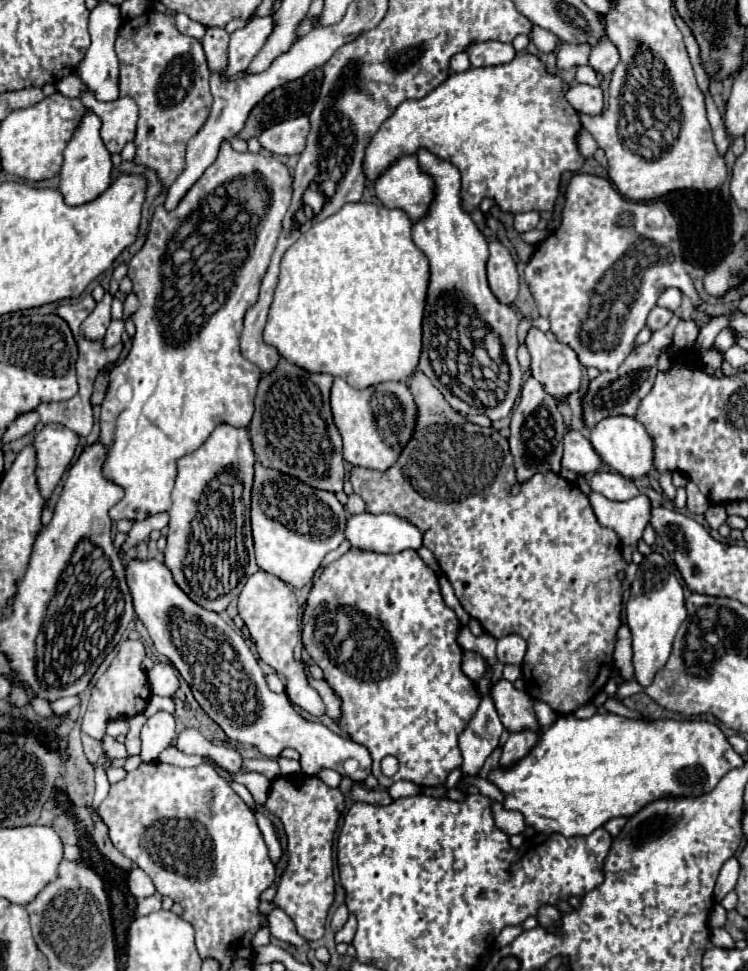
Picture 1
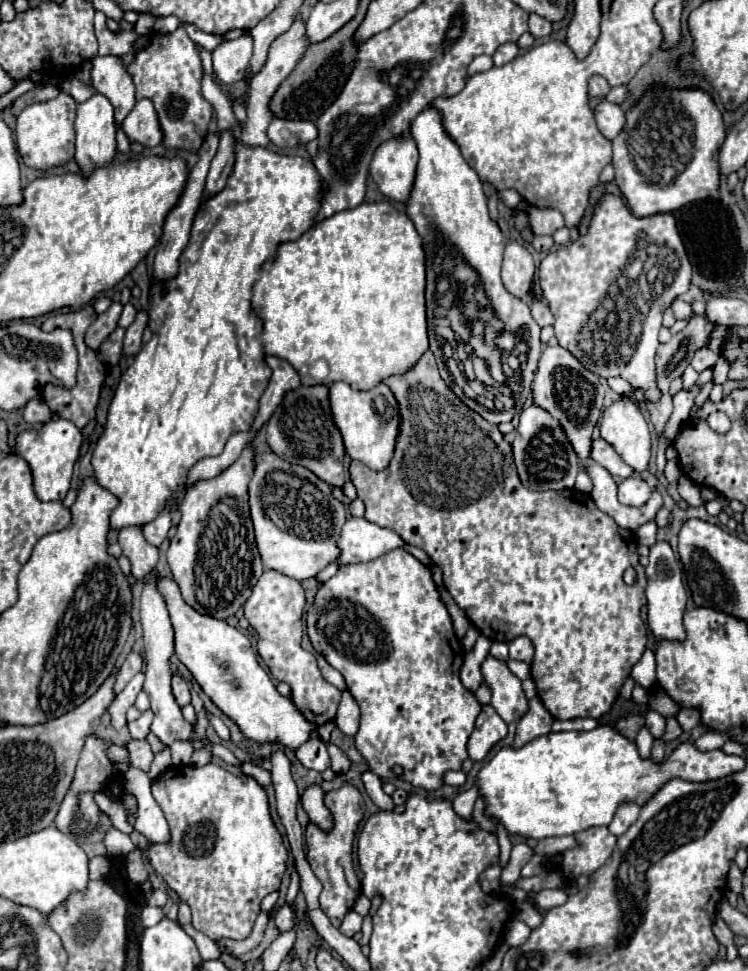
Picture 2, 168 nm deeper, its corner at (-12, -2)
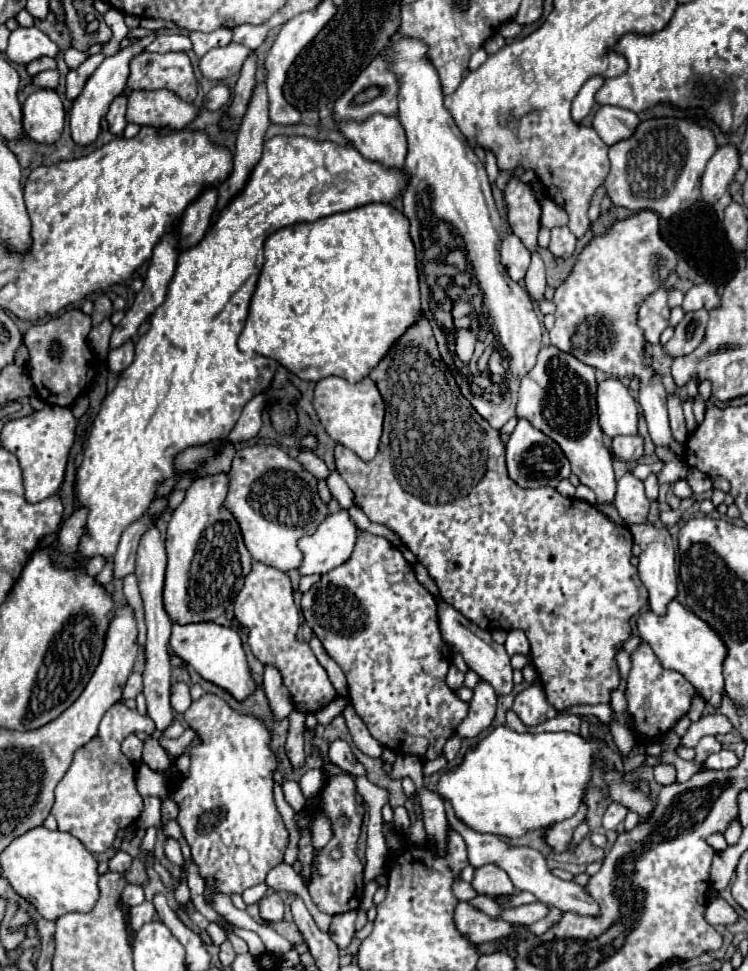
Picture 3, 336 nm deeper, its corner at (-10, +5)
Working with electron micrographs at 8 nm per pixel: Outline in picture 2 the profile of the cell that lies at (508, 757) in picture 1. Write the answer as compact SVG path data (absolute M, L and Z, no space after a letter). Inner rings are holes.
M540 698L528 700L528 712L518 720L514 746L520 748L520 746L524 746L530 740L534 740L534 738L538 738L542 734L548 734L552 730L552 722L554 722L554 718L544 708Z

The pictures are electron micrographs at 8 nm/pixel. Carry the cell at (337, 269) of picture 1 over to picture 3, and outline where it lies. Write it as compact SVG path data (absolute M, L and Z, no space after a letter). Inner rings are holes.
M368 203L364 207L356 207L352 211L342 211L334 213L328 217L322 217L314 223L298 223L290 227L282 227L276 233L272 233L266 243L264 243L264 267L256 285L256 291L250 301L248 309L248 319L246 325L238 337L238 347L240 351L256 351L260 355L272 357L280 361L290 373L304 381L320 381L324 377L336 375L344 377L350 383L358 383L368 373L384 359L384 355L390 351L390 347L412 327L420 321L420 293L418 293L418 267L416 267L416 251L414 243L410 239L410 221L404 217L404 213L398 213L392 205L388 203Z

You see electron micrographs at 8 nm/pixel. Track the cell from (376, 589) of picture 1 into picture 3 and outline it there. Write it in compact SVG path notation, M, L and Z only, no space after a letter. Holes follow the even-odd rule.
M360 533L360 539L358 539L358 543L356 543L356 549L354 549L354 553L352 553L352 557L344 563L344 565L340 565L340 567L336 567L336 569L332 569L332 571L328 571L328 573L324 573L322 577L320 577L320 581L318 583L314 583L312 585L312 589L308 591L308 593L304 593L304 597L302 597L302 613L304 613L304 619L306 619L306 623L310 625L310 629L314 631L314 635L322 641L322 645L324 645L324 649L326 649L326 653L340 665L340 669L344 671L344 675L346 675L346 681L348 681L348 695L350 695L350 701L352 701L352 707L356 709L356 713L360 715L360 719L366 723L366 727L368 727L368 731L370 731L370 735L382 745L382 747L388 747L388 749L392 749L394 753L398 753L398 755L416 755L420 761L432 761L432 759L436 759L436 757L440 757L442 755L442 749L444 749L444 743L456 733L456 729L458 729L458 725L466 719L466 715L468 715L468 703L464 703L464 701L460 701L460 697L446 685L446 675L448 675L448 667L450 667L450 659L452 659L452 649L444 643L444 639L442 639L442 633L440 633L440 623L438 623L438 603L436 603L436 599L418 583L418 579L416 579L416 573L414 573L414 569L412 569L412 565L404 559L404 555L394 547L394 545L390 545L384 537L376 537L376 535L370 535L370 533Z

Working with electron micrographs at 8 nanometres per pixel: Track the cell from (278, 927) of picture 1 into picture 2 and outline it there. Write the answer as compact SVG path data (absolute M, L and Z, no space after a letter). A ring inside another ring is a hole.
M288 904L280 906L278 912L276 912L276 916L274 916L274 922L276 922L276 926L278 926L280 932L290 930L290 928L294 926L294 914L292 914L292 908L290 908Z

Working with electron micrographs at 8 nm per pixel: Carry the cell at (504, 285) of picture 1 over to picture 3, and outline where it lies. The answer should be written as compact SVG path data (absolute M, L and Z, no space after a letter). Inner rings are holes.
M508 235L502 241L500 257L502 257L502 265L506 267L510 279L522 281L530 265L530 251L524 247L524 243L516 235Z

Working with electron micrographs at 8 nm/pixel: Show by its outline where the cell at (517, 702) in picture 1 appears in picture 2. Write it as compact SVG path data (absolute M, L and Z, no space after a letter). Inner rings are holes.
M488 654L482 662L482 676L484 684L492 692L490 706L502 716L504 722L518 720L522 714L526 714L528 700L522 692L520 680L510 672L504 660L498 660Z

